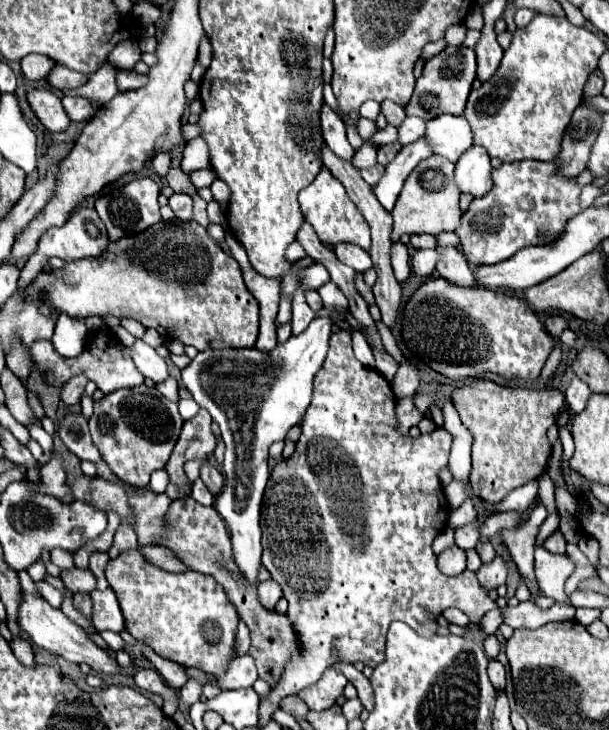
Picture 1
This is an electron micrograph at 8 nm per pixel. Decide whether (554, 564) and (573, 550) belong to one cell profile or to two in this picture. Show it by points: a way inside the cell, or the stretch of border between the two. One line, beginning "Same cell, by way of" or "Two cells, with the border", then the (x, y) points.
Two cells, with the border (565, 553), (567, 555), (570, 555), (574, 563), (576, 563), (576, 571), (574, 571), (570, 578), (566, 580), (564, 586), (565, 594), (568, 598)

